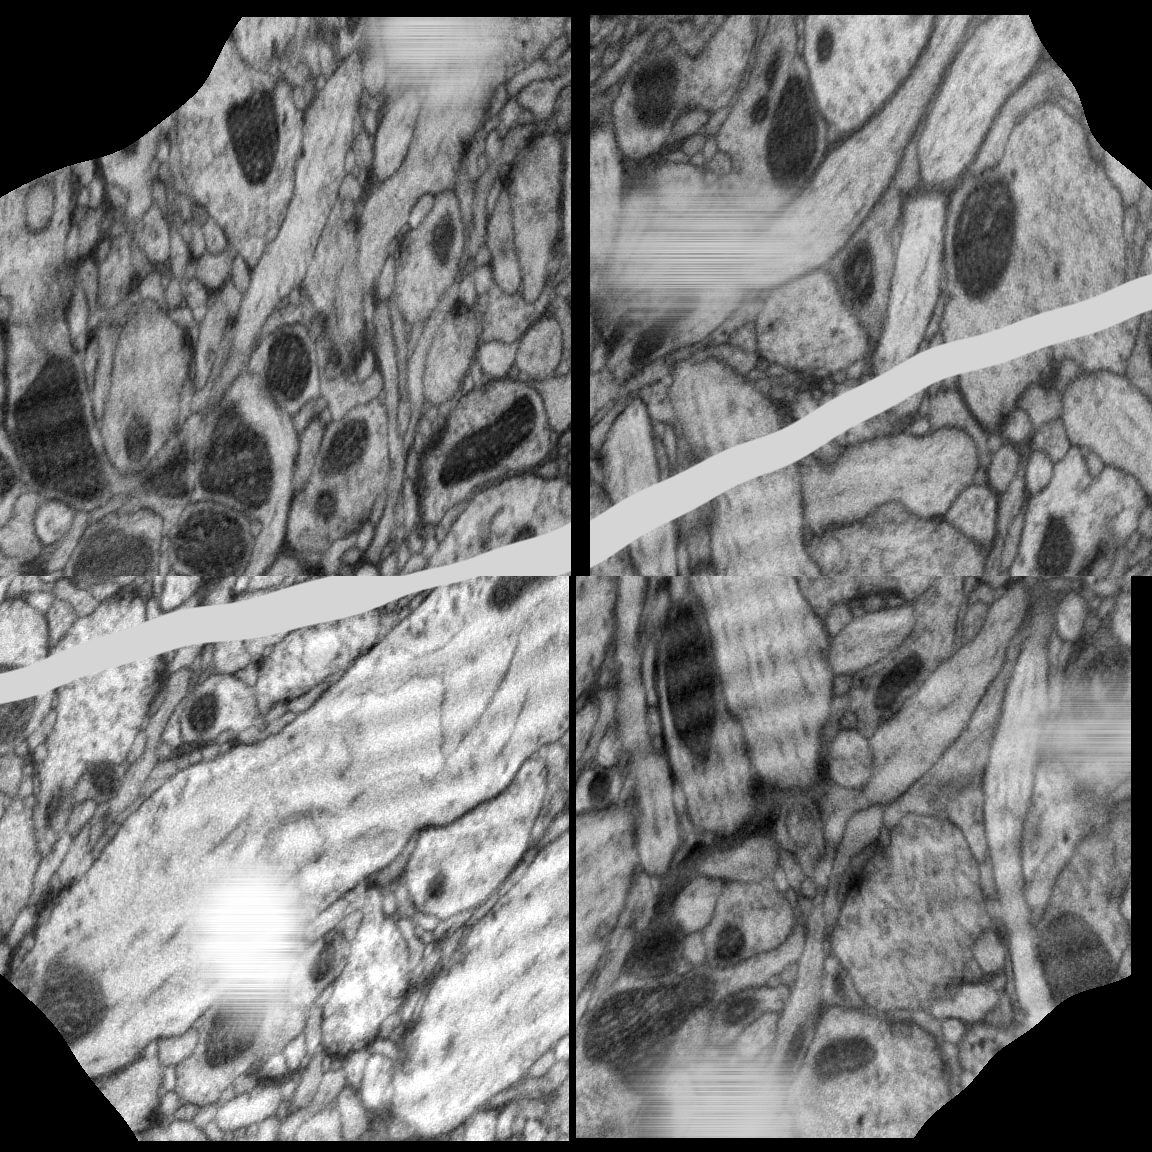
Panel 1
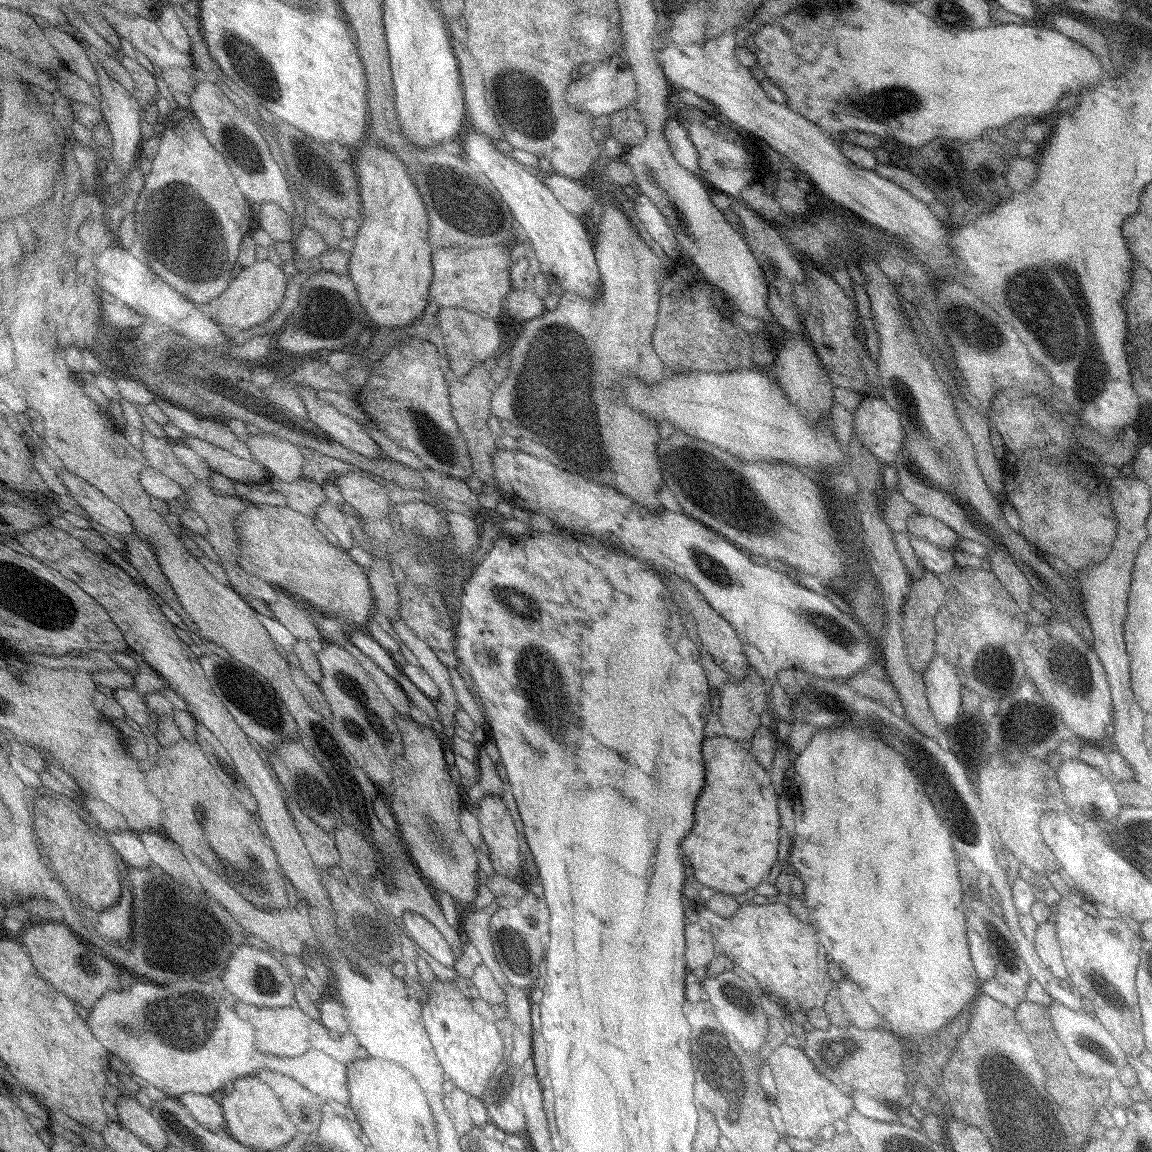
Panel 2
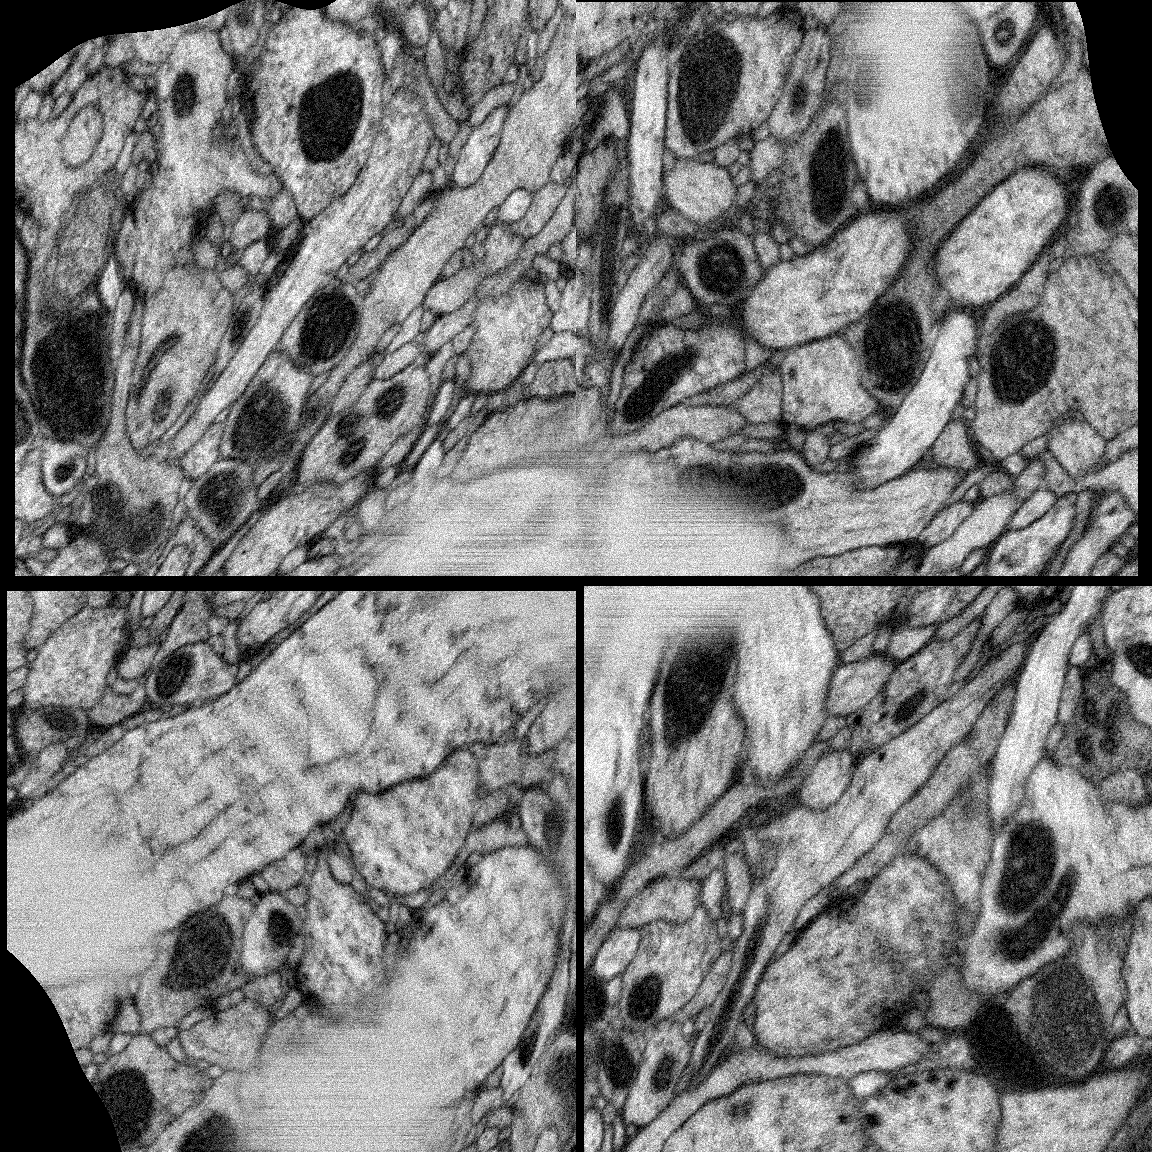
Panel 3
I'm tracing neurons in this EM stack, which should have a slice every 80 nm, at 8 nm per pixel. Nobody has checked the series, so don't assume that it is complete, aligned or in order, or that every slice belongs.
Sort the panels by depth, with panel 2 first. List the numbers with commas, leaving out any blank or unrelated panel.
2, 3, 1

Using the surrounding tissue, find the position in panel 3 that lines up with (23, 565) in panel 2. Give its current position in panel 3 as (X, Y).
(365, 111)

